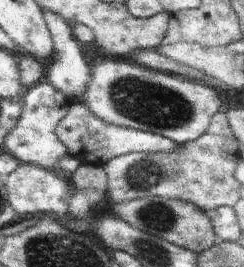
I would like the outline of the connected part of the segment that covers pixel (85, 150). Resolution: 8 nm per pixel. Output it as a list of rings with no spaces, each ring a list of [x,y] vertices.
[[[72,102],[64,118],[56,125],[55,133],[71,152],[71,156],[76,157],[80,163],[94,162],[104,165],[110,159],[126,153],[169,153],[180,146],[173,140],[150,131],[110,124],[94,116],[82,102]]]

